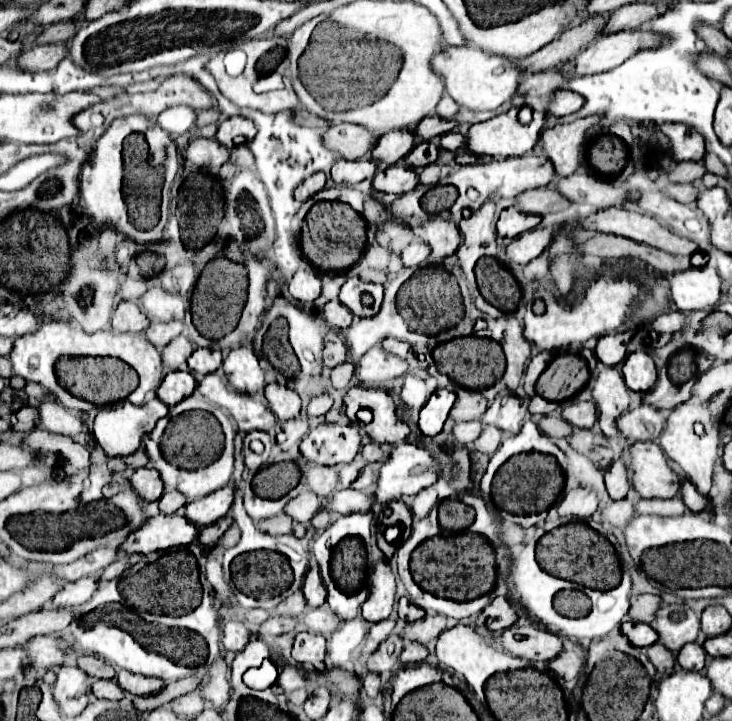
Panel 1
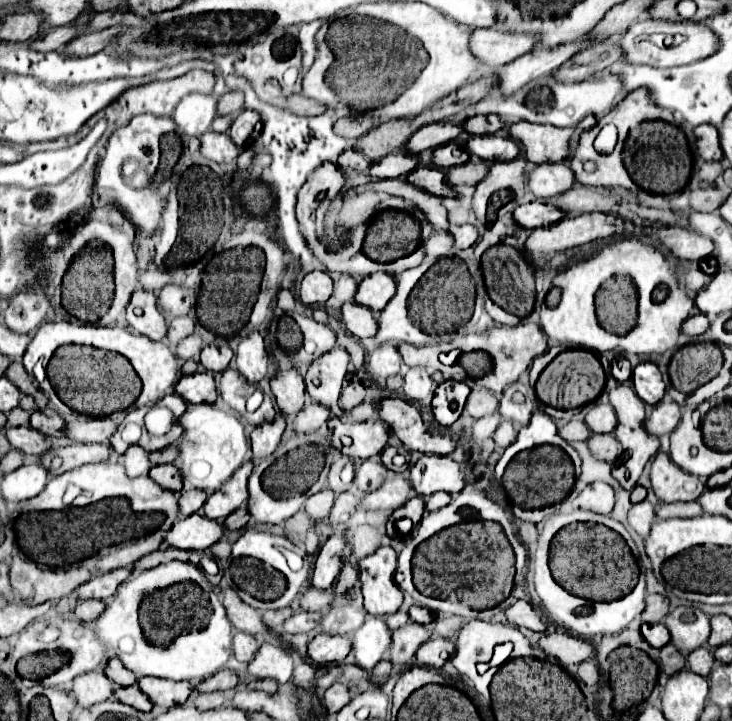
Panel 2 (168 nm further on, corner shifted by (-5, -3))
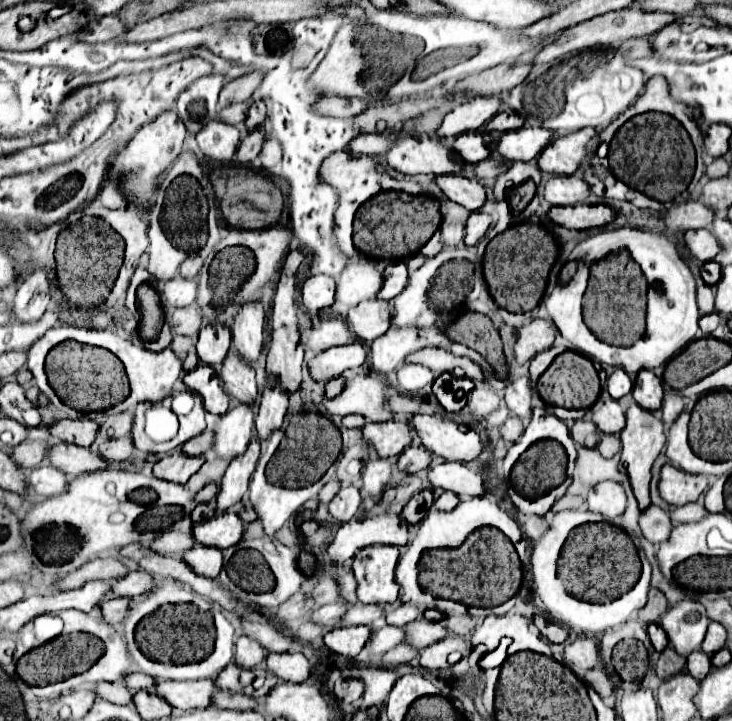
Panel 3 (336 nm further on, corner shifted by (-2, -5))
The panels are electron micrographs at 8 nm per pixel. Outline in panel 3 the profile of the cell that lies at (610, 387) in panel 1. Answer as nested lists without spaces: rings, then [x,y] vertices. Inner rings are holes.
[[[632,404],[626,410],[626,426],[620,432],[620,438],[622,438],[622,464],[624,464],[626,474],[630,478],[630,486],[632,486],[632,492],[634,492],[638,504],[640,504],[640,510],[644,510],[650,504],[650,500],[648,500],[650,468],[652,468],[654,460],[658,458],[664,442],[666,442],[662,420],[658,420],[652,412],[640,408],[638,404]]]

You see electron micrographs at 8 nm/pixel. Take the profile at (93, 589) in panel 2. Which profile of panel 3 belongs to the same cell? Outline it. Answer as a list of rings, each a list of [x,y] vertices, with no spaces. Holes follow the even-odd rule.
[[[132,570],[124,578],[118,578],[112,584],[112,594],[116,596],[138,596],[150,592],[154,586],[154,580],[144,570]]]

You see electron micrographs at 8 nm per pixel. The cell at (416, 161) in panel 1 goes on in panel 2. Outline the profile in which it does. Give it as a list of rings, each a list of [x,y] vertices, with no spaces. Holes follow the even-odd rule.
[[[449,142],[449,144],[443,144],[439,148],[435,148],[435,154],[433,154],[433,164],[441,166],[441,168],[451,168],[451,166],[459,166],[459,164],[465,164],[469,160],[469,152],[463,144],[457,144],[457,142]]]

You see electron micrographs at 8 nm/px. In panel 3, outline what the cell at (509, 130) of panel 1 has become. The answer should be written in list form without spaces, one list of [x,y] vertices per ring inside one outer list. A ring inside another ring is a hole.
[[[584,128],[568,136],[558,136],[538,154],[540,170],[546,174],[572,174],[580,166],[586,154],[586,144],[594,134],[594,128]],[[548,154],[552,158],[550,162]]]

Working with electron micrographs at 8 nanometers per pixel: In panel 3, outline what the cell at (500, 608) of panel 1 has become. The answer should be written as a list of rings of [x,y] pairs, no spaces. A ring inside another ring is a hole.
[[[532,616],[532,622],[534,622],[534,626],[540,630],[540,634],[544,636],[544,638],[548,638],[550,642],[564,642],[566,638],[568,638],[568,632],[564,630],[564,628],[560,628],[558,624],[554,624],[554,622],[550,622],[550,620],[546,620],[544,616]]]

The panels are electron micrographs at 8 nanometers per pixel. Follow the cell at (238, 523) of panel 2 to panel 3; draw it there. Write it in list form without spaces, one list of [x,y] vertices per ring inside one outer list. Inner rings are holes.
[[[247,495],[243,497],[240,503],[240,509],[237,514],[244,524],[250,523],[257,519],[257,514]],[[244,504],[246,504],[246,506]]]

